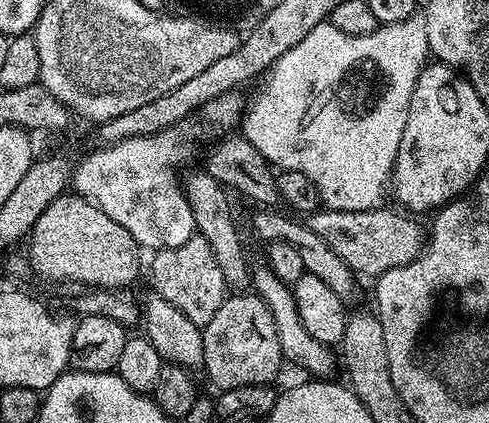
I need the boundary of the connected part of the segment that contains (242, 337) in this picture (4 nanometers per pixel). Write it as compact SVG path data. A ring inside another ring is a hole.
M232 292L227 295L210 322L202 326L204 339L203 373L208 373L217 391L247 386L271 386L280 374L280 365L286 359L282 344L278 344L278 332L274 328L274 316L270 308L254 292Z

